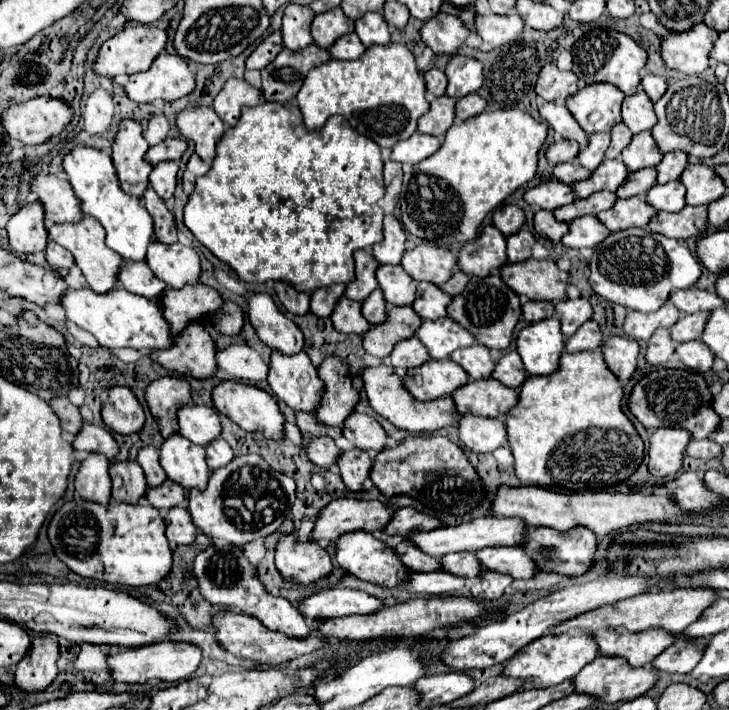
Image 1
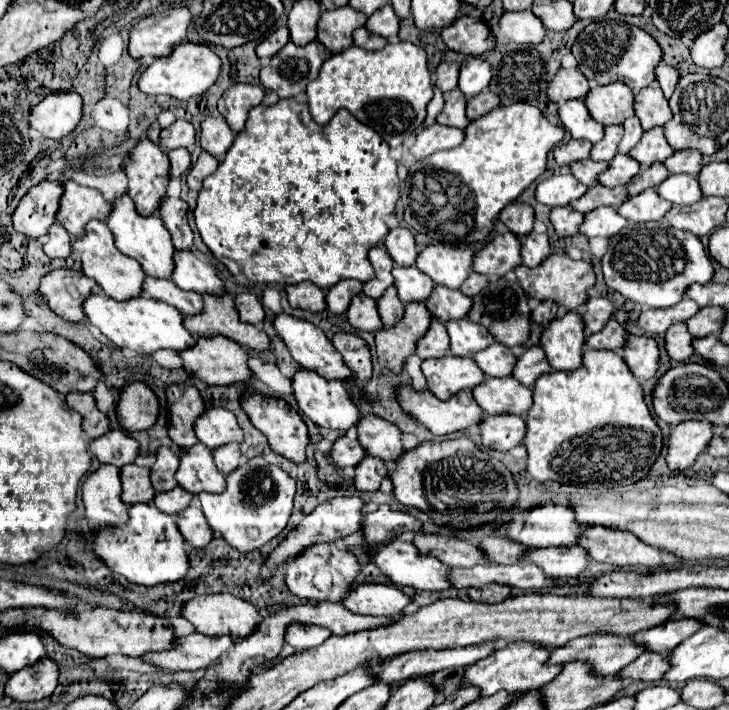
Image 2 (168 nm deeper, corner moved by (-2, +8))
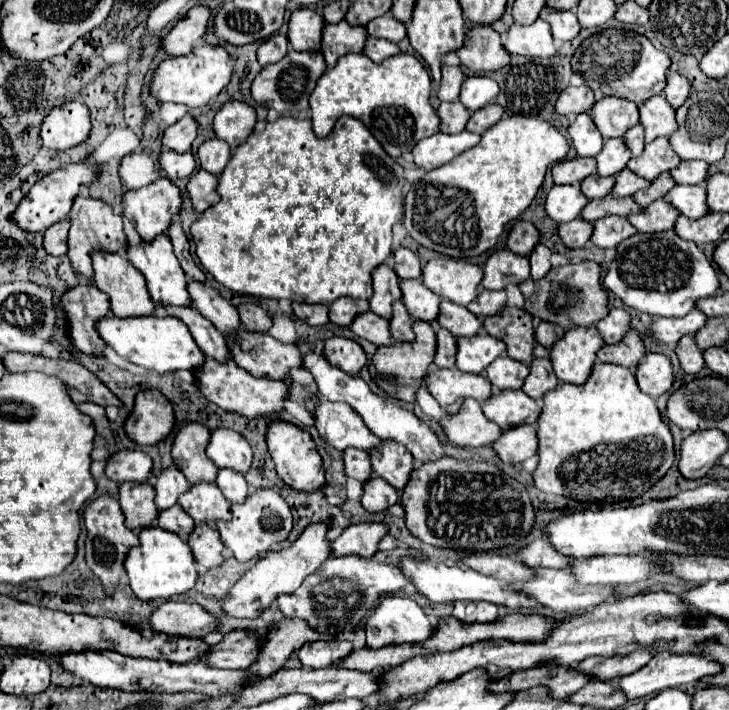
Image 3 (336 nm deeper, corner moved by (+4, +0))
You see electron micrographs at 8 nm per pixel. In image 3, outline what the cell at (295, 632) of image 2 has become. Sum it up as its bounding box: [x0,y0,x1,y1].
[298,640,352,668]

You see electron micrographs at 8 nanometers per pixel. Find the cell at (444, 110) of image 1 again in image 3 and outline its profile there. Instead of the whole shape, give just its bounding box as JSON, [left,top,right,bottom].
[438,100,470,134]

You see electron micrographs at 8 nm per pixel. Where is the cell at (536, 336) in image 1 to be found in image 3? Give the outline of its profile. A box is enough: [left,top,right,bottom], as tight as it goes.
[548,328,604,384]

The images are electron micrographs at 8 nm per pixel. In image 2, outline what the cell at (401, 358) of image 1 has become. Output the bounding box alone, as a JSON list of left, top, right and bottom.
[418,320,450,358]

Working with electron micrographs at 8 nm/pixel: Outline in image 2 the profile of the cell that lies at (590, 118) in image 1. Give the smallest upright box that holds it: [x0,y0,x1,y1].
[584,80,634,126]

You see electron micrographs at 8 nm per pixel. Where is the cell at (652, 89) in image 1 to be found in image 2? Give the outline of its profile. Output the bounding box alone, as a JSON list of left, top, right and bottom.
[656,62,680,98]

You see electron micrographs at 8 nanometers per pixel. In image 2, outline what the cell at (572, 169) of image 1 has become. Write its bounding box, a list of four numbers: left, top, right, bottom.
[570,158,608,186]

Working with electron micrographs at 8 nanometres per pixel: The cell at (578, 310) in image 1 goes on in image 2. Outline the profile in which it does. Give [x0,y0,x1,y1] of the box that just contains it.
[582,296,616,334]

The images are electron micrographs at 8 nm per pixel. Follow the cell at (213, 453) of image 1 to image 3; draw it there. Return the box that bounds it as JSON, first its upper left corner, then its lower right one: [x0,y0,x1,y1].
[216,468,248,502]

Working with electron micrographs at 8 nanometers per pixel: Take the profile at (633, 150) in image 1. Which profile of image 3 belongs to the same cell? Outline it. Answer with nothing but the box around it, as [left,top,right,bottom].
[628,136,680,180]

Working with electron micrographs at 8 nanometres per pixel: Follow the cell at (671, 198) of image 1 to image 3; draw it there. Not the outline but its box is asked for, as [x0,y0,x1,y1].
[664,186,708,218]

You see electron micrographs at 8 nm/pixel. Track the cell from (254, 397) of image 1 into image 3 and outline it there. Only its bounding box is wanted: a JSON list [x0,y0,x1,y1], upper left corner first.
[266,420,324,490]

